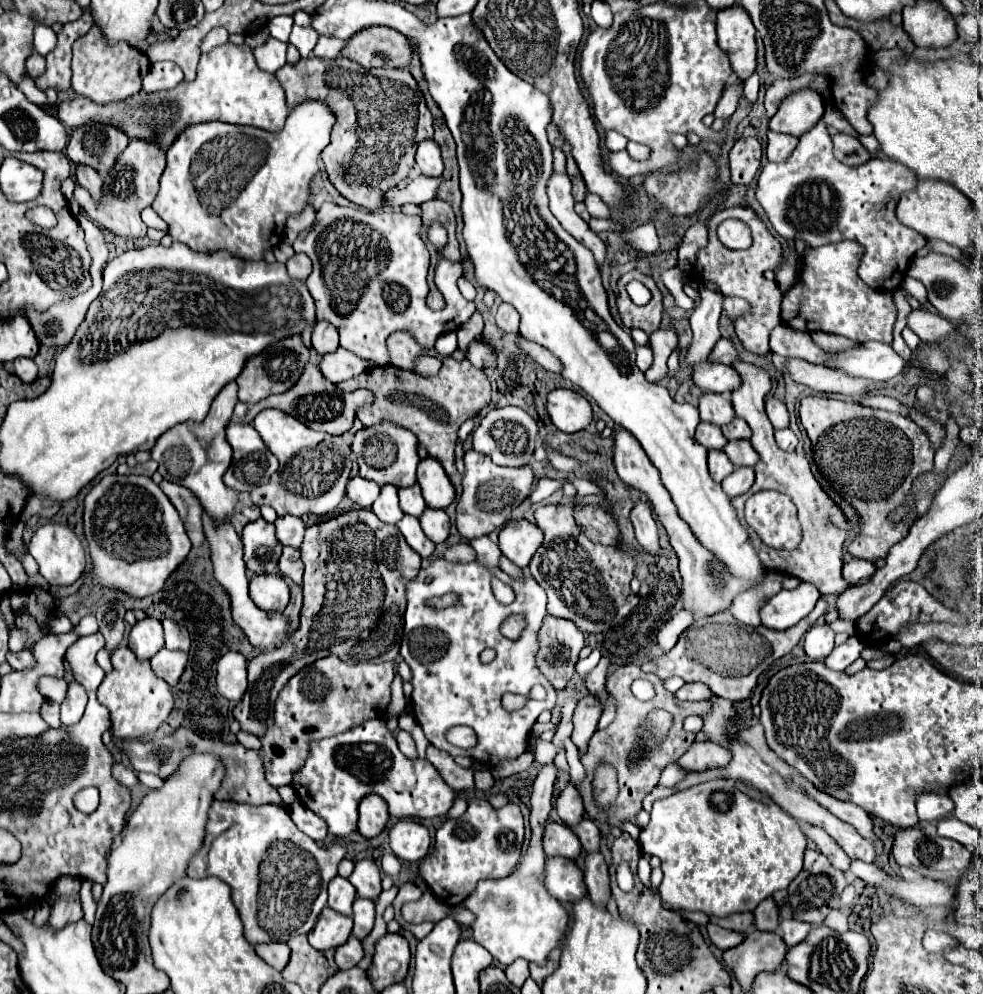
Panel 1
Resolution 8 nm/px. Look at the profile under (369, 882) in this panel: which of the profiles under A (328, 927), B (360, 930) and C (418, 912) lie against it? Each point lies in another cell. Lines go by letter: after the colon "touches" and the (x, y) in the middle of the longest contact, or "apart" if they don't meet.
A: apart
B: touches (366, 898)
C: apart

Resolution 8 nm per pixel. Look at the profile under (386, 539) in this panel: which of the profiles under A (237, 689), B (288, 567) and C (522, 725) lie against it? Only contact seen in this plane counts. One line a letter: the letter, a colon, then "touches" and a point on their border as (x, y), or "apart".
A: touches (247, 685)
B: touches (303, 564)
C: touches (405, 607)

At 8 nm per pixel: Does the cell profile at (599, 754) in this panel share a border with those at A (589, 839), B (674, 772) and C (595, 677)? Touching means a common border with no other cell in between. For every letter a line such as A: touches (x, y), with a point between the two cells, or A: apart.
A: touches (591, 818)
B: touches (664, 768)
C: touches (605, 683)

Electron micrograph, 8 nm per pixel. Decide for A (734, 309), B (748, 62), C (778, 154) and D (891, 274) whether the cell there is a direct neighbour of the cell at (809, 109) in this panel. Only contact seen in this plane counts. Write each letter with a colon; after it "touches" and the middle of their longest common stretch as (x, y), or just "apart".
A: apart
B: apart
C: touches (784, 133)
D: touches (811, 128)

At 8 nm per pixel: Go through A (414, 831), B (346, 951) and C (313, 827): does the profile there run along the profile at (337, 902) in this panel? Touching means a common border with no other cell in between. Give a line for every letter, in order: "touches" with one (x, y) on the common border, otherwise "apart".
A: apart
B: apart
C: apart

